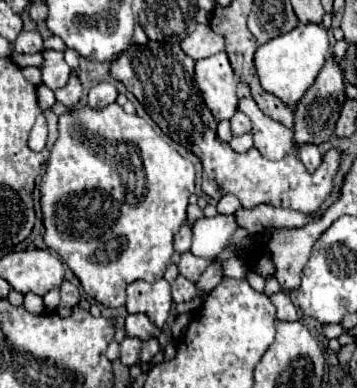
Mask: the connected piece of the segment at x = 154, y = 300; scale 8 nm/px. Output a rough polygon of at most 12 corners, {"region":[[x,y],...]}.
{"region":[[168,281],[130,283],[128,313],[162,327],[172,307]]}

